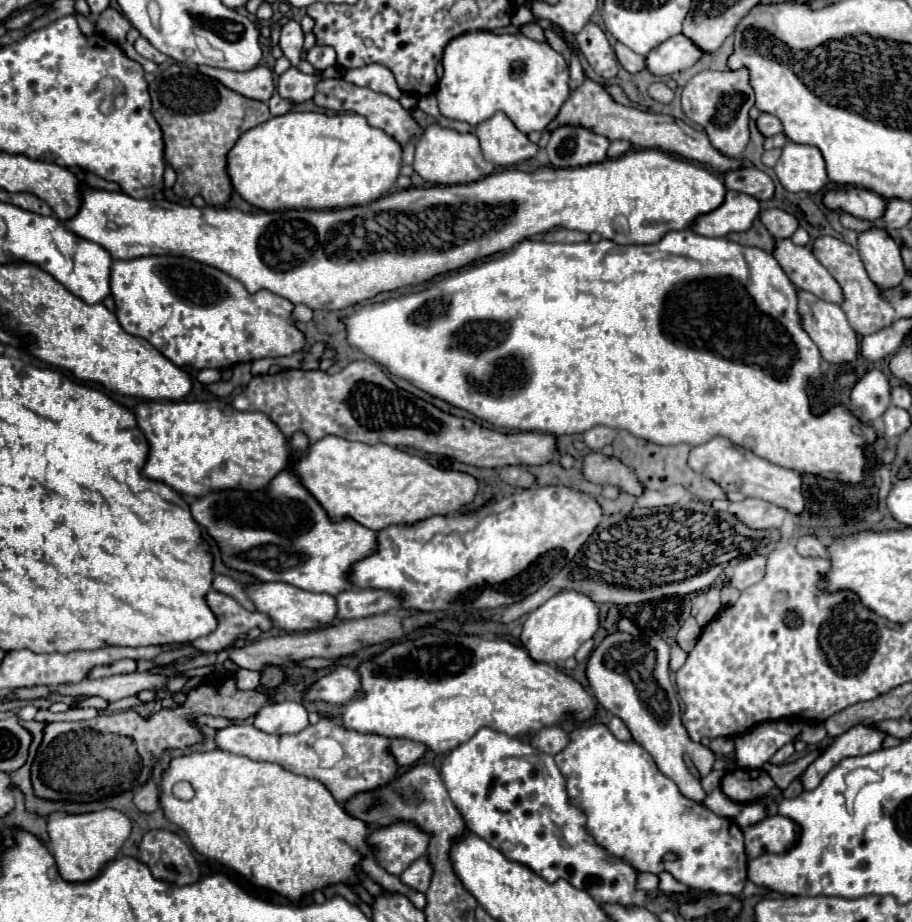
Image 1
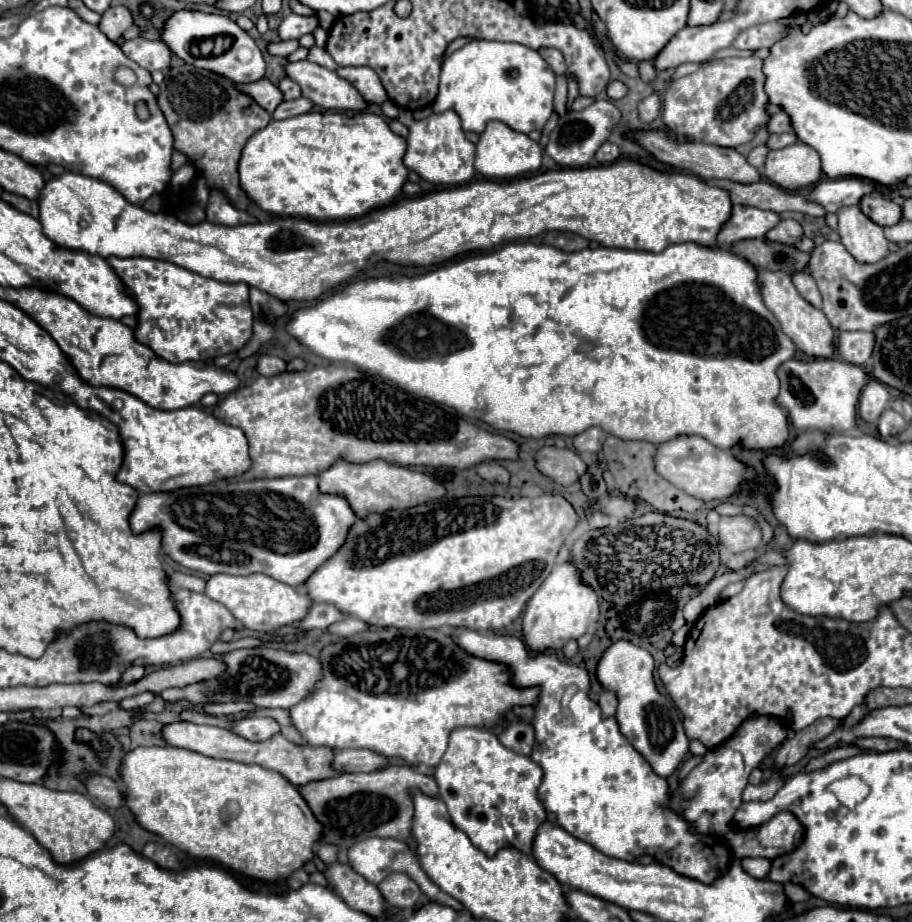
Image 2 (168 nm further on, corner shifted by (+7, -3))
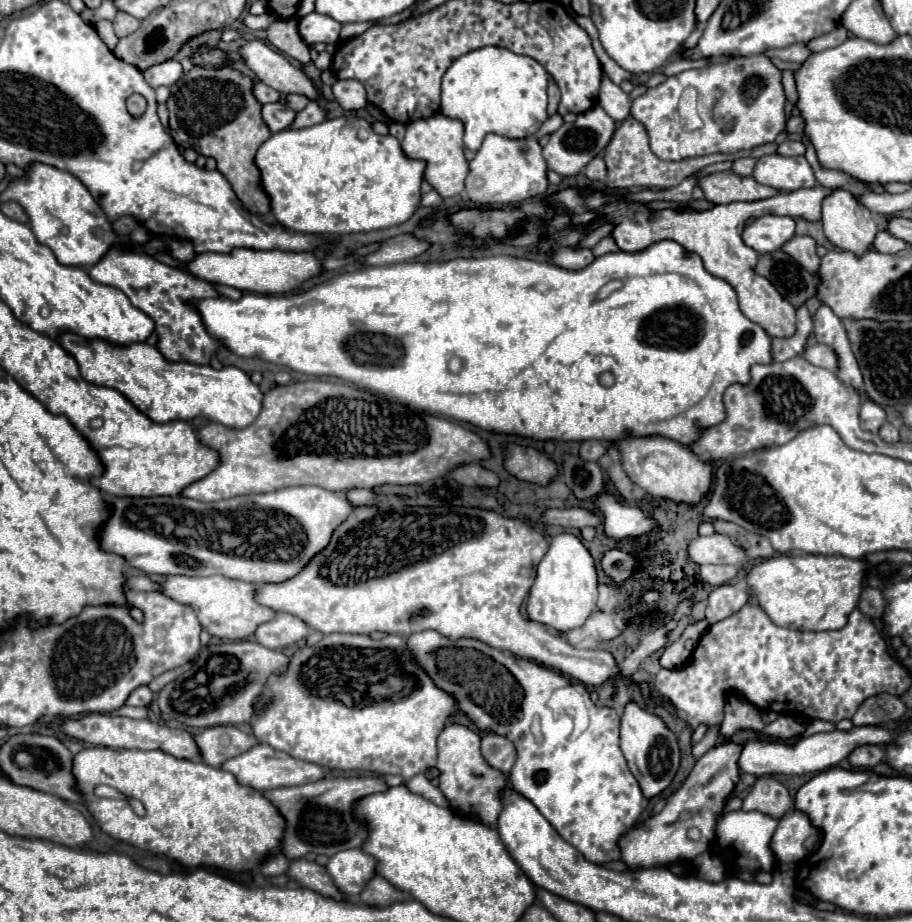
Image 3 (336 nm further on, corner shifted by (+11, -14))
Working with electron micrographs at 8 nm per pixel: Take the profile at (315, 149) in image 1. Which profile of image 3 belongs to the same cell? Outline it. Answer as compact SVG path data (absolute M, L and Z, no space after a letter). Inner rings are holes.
M340 116L302 130L284 130L272 134L256 154L256 166L262 172L262 184L272 200L276 220L294 230L308 234L358 234L398 226L412 218L420 206L420 184L426 162L408 158L394 136L380 136L358 116Z

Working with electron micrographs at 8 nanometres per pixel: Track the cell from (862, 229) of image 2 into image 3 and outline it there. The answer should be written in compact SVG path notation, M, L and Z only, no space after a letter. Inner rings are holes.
M834 188L824 200L822 200L822 224L824 224L824 234L826 238L848 252L856 252L858 256L862 256L864 252L868 252L870 244L874 242L874 236L878 232L878 224L874 214L858 202L858 198L846 190L846 188Z

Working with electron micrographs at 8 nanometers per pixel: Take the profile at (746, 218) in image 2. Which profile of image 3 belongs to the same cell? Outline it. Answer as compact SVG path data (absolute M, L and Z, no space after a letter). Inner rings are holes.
M766 214L744 228L744 242L758 254L770 254L796 234L796 220L790 216Z

